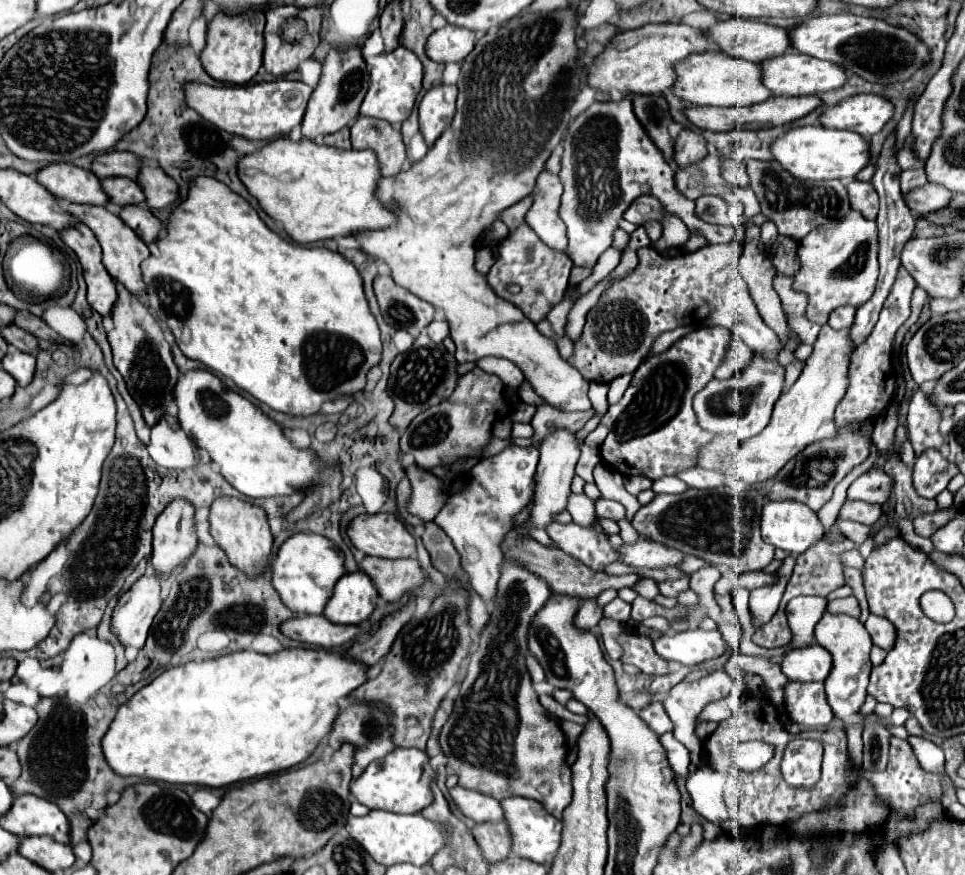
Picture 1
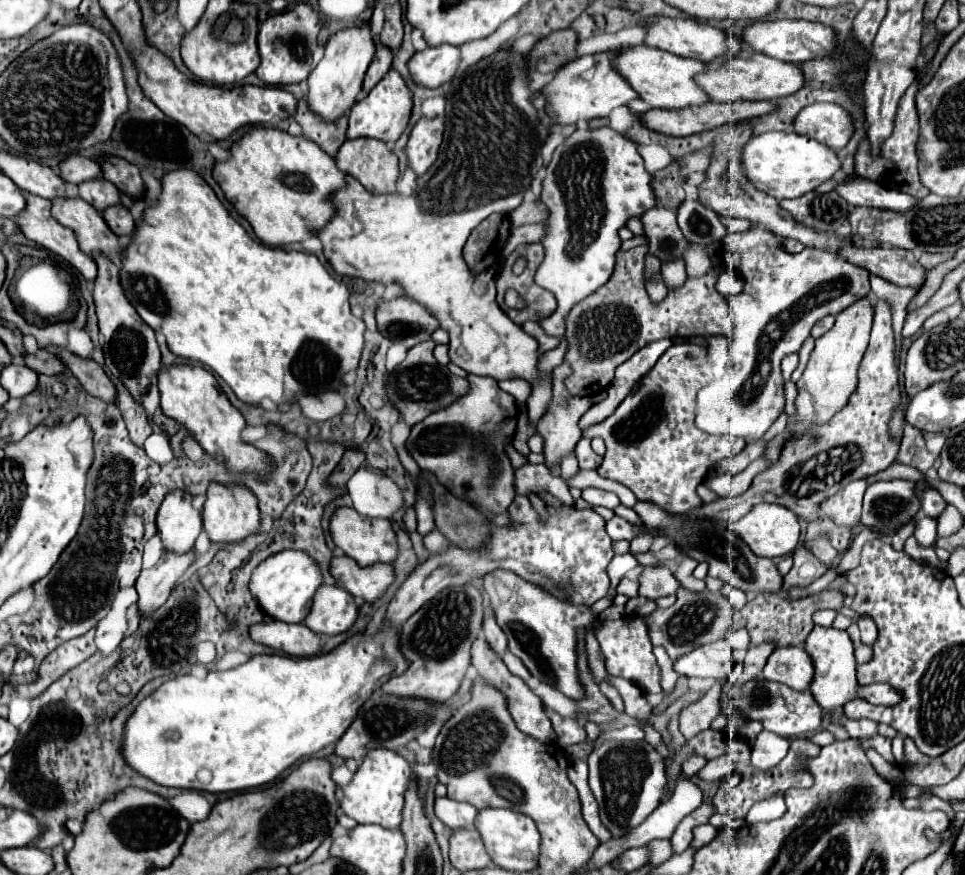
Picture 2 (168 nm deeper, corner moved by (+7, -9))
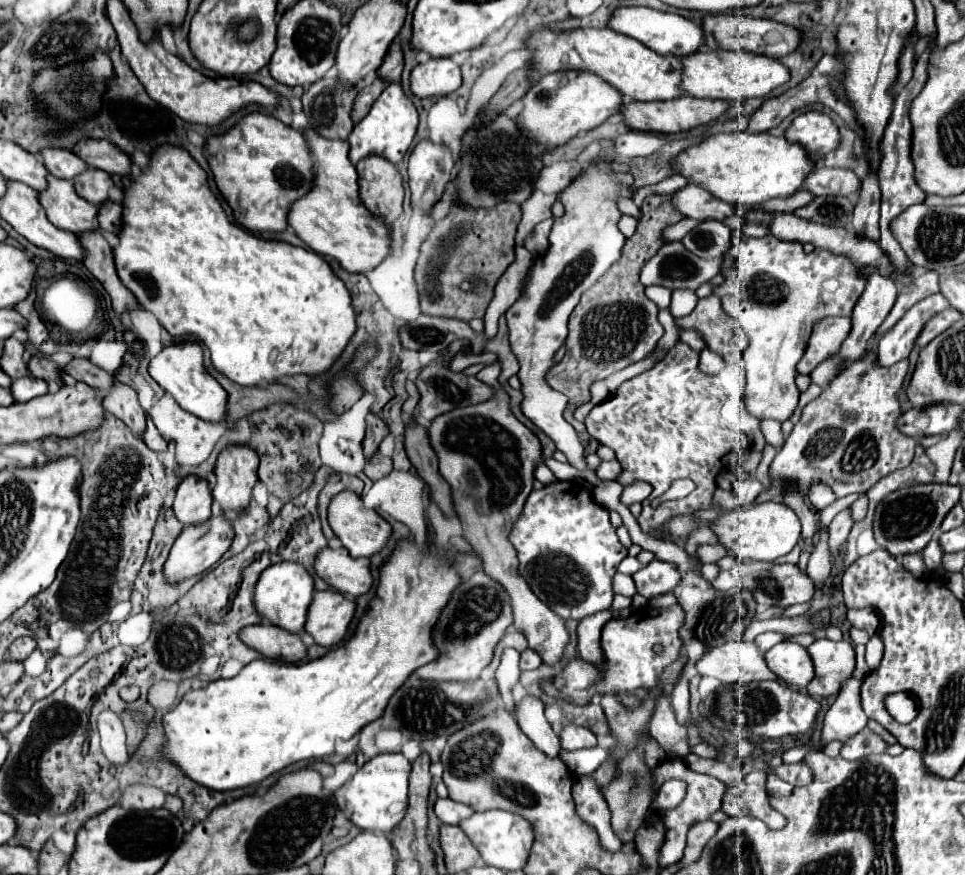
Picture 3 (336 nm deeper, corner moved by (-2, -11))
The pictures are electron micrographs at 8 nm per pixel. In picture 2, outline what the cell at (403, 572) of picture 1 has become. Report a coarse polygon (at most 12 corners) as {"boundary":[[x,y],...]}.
{"boundary":[[346,555],[332,557],[340,587],[376,601],[394,581],[390,563],[360,567]]}

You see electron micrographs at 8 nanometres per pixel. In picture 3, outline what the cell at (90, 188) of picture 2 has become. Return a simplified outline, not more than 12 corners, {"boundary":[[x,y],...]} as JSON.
{"boundary":[[89,167],[73,183],[93,205],[109,201],[109,173]]}

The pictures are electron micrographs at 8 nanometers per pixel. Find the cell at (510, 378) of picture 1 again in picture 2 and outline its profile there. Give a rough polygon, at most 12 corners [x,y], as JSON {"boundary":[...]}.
{"boundary":[[506,379],[502,391],[514,395],[524,405],[532,391],[524,379]]}

